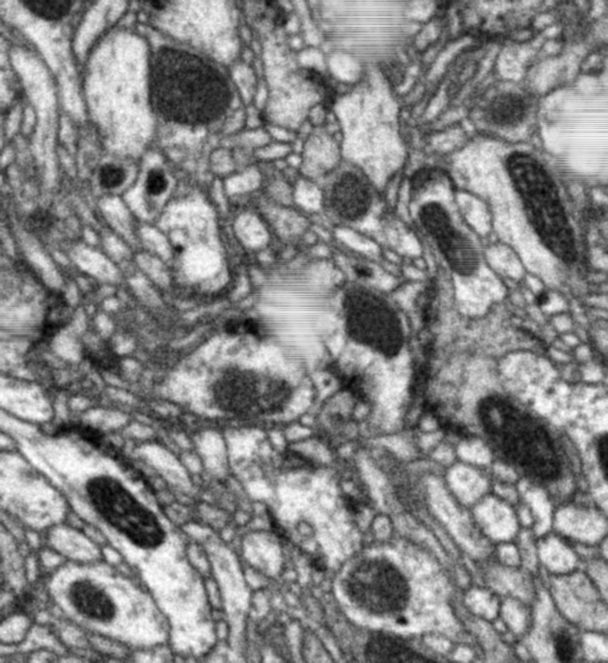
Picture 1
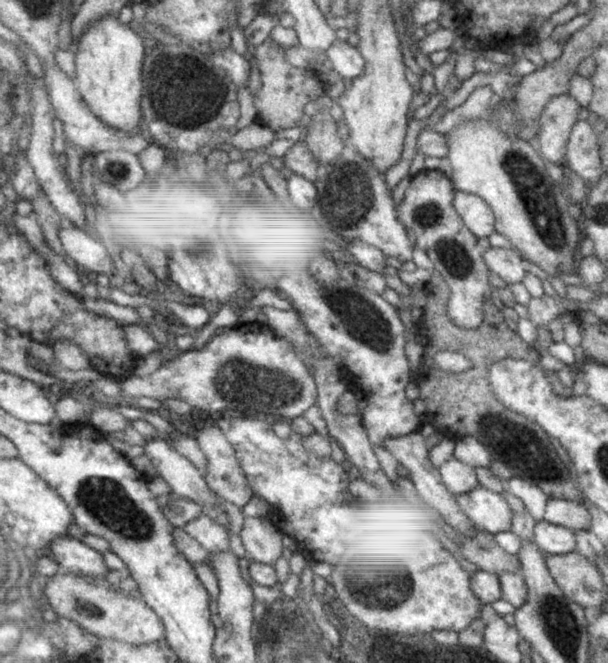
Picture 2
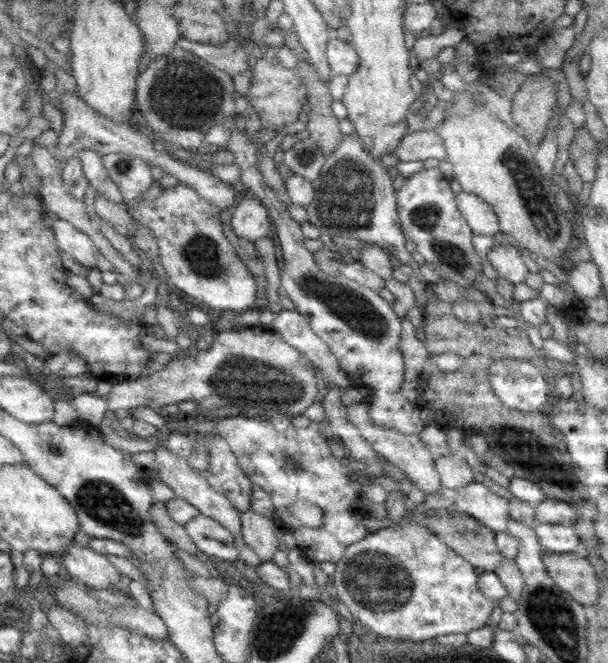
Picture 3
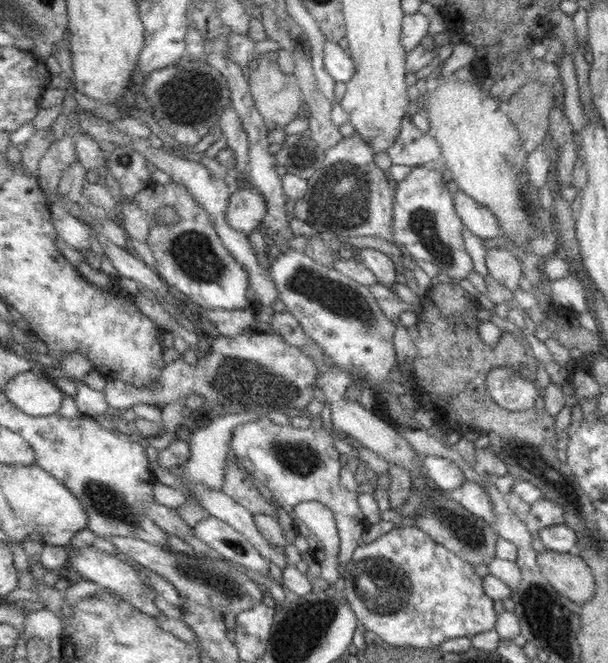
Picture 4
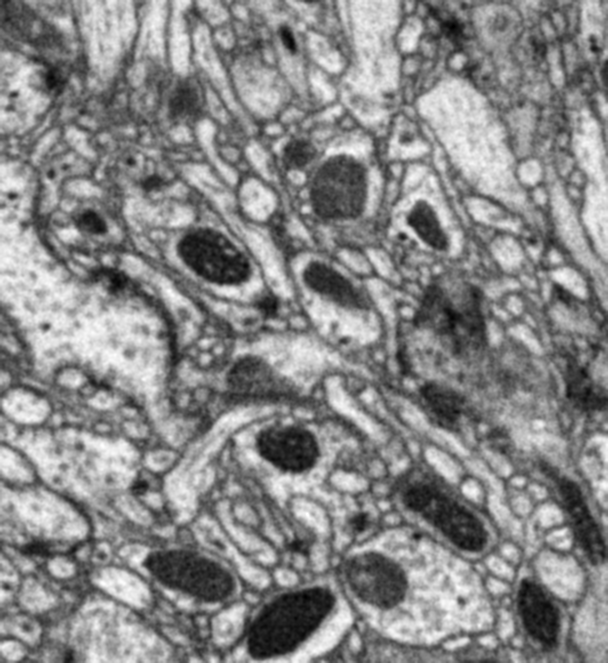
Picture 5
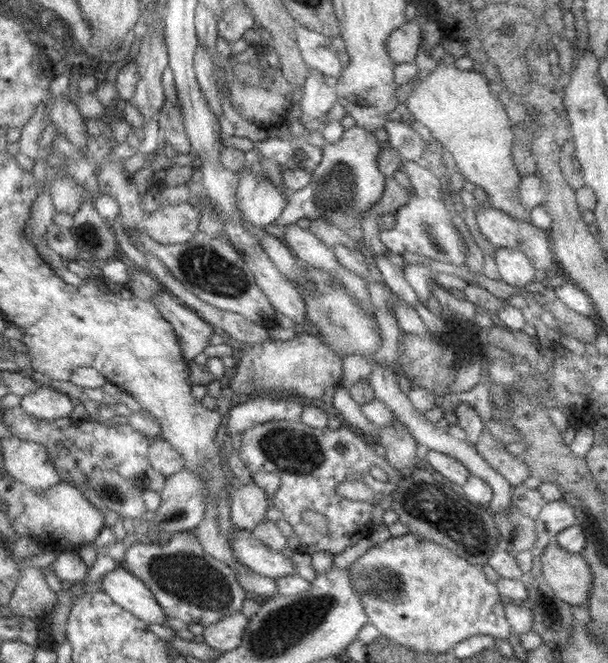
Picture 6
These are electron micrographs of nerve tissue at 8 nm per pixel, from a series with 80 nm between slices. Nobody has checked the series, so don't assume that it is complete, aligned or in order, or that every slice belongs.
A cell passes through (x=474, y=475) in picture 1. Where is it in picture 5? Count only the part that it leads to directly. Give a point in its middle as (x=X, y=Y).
(x=444, y=466)

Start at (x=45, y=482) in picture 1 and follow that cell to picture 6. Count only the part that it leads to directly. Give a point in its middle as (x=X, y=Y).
(x=62, y=519)

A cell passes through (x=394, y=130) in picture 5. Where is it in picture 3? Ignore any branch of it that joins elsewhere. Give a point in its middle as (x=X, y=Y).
(x=416, y=145)

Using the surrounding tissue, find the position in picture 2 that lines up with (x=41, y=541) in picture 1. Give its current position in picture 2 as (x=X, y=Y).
(x=34, y=546)

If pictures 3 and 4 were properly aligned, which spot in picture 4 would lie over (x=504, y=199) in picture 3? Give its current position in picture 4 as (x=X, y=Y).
(x=499, y=202)

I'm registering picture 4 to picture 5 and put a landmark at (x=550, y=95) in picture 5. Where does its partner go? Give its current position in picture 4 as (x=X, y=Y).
(x=555, y=83)

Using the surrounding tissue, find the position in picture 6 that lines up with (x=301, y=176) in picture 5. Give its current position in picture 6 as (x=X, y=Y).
(x=298, y=181)

